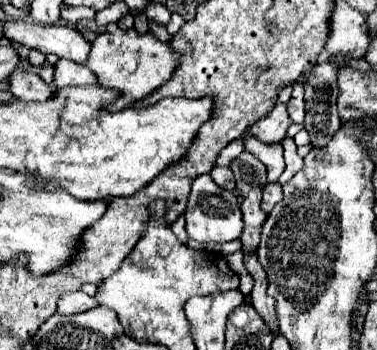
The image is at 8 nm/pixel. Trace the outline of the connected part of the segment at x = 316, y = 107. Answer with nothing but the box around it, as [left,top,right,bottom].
[303,61,341,147]

